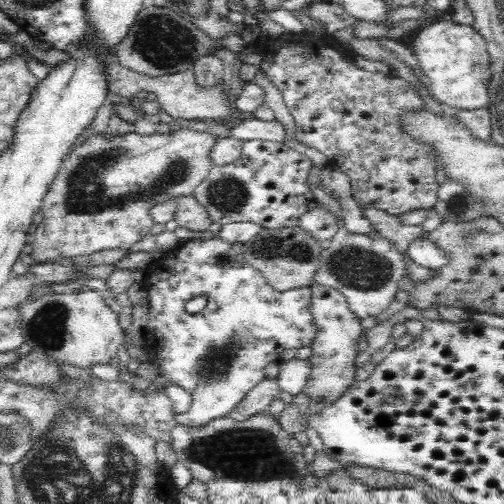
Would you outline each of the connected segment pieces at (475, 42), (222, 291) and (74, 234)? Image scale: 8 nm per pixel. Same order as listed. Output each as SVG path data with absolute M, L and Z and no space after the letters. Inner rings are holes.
M449 17L424 27L414 38L410 49L418 58L424 75L430 80L432 96L447 109L487 108L491 62L484 56L486 51L482 40L483 36L472 25L453 22Z
M218 236L183 241L156 257L146 271L144 289L150 304L147 322L149 359L156 364L162 378L182 387L191 396L189 409L177 412L175 420L179 427L200 429L211 421L229 417L244 396L266 378L264 368L267 364L281 361L284 350L310 346L315 335L310 314L310 288L277 292L244 259L240 243L227 242ZM196 296L204 296L207 305L198 314L188 314L186 304Z
M181 128L180 131L169 134L156 132L153 135L141 135L130 132L112 139L103 134L90 134L84 144L66 156L58 168L55 180L42 198L39 210L44 220L38 225L38 230L45 227L46 234L36 236L30 255L37 263L46 263L60 262L60 258L85 261L87 256L104 249L128 250L138 240L151 234L150 229L154 222L150 219L150 208L154 204L176 196L193 195L194 190L213 168L210 150L218 139L209 132L195 132L189 128Z

